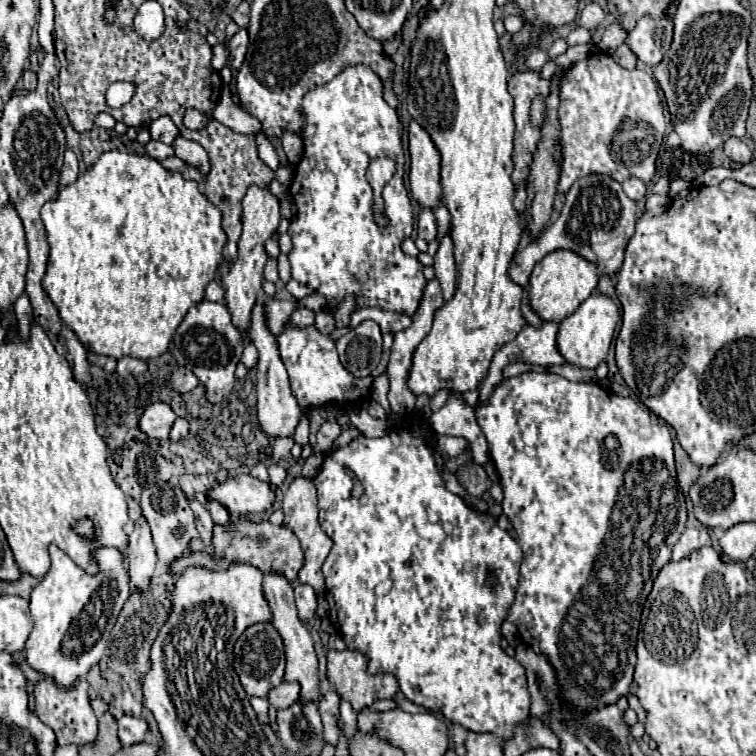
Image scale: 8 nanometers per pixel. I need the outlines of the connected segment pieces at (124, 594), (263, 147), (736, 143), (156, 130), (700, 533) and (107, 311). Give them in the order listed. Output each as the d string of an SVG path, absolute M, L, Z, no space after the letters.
M50 544L52 566L30 596L30 614L34 630L26 642L24 654L32 668L56 680L58 686L70 686L100 662L106 650L110 630L130 596L126 558L120 548L100 546L92 552L98 564L96 574L88 574L56 544Z
M258 133L256 135L256 143L260 159L273 171L276 171L279 168L280 162L270 139L265 134Z
M728 138L726 142L724 142L724 154L726 156L730 156L730 160L734 160L734 162L740 162L740 164L748 164L750 160L752 160L752 152L750 152L750 148L740 140L740 138Z
M162 116L162 118L154 120L148 130L152 134L152 140L160 140L164 144L172 144L174 138L178 136L178 128L170 116Z
M704 526L700 528L686 528L680 536L680 540L676 542L674 550L672 550L672 560L682 560L684 556L688 556L692 550L704 546L706 542L710 542L710 534Z
M116 150L104 152L104 156L100 156L100 160L84 176L78 176L78 180L74 184L62 188L54 202L44 204L42 220L46 226L46 236L48 236L48 246L50 246L48 266L46 266L46 274L42 280L44 290L48 292L50 300L56 304L62 320L68 324L68 328L72 328L76 332L78 340L84 344L84 348L88 352L112 356L116 360L120 360L124 356L152 360L152 358L162 356L168 350L172 336L174 336L176 328L180 326L182 318L186 316L186 312L204 300L204 290L206 290L208 282L212 282L216 278L218 266L222 262L222 248L226 246L226 240L228 240L226 232L222 228L220 210L200 192L198 182L184 180L184 176L180 172L166 170L158 160L154 160L150 156L124 154L124 152L116 152Z

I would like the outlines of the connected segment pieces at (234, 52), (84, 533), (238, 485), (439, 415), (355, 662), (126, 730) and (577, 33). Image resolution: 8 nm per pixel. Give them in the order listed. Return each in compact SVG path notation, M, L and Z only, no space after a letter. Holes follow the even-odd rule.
M242 28L228 42L228 58L230 58L230 66L234 70L238 70L242 66L244 56L246 56L246 48L248 48L248 32Z
M88 518L78 520L78 524L76 524L72 530L74 530L78 536L82 536L84 540L88 540L88 542L94 542L94 540L96 540L96 528L94 528L92 520L88 520Z
M240 474L210 488L206 498L216 500L230 514L246 516L268 510L274 502L274 492L270 490L270 484L260 482L250 474Z
M454 392L448 402L436 414L430 416L430 424L432 428L436 426L434 430L438 430L438 434L466 438L472 446L474 460L478 464L488 462L488 442L480 432L480 426L476 424L474 408L468 406L462 392Z
M330 650L328 652L328 680L336 686L338 694L348 698L352 708L356 712L360 712L364 706L370 706L374 700L380 698L394 698L398 688L398 680L392 674L376 674L372 676L368 672L368 656L364 656L364 652L356 652L356 650ZM384 686L384 692L382 692Z
M122 716L118 720L118 738L122 746L132 746L144 740L144 734L148 732L148 724L142 718L134 716Z
M574 28L568 38L566 38L568 46L576 46L576 44L590 44L590 32L586 28Z

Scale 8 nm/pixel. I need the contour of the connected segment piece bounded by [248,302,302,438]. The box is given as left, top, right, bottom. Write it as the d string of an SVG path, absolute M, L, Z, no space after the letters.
M256 302L256 306L252 308L252 320L250 320L248 336L250 336L250 342L258 348L258 354L260 354L258 372L256 372L256 394L258 394L256 408L258 408L260 426L272 438L292 436L302 414L300 414L300 406L298 406L296 398L292 396L290 382L288 382L288 372L284 368L284 362L280 360L280 350L276 348L276 336L268 328L264 302Z

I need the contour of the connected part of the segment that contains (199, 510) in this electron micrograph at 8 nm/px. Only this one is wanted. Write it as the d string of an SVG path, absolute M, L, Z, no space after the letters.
M192 500L190 508L192 508L194 516L196 516L196 530L198 530L200 538L202 538L202 542L206 546L210 546L212 544L212 528L214 528L214 520L212 520L210 512L198 500Z

